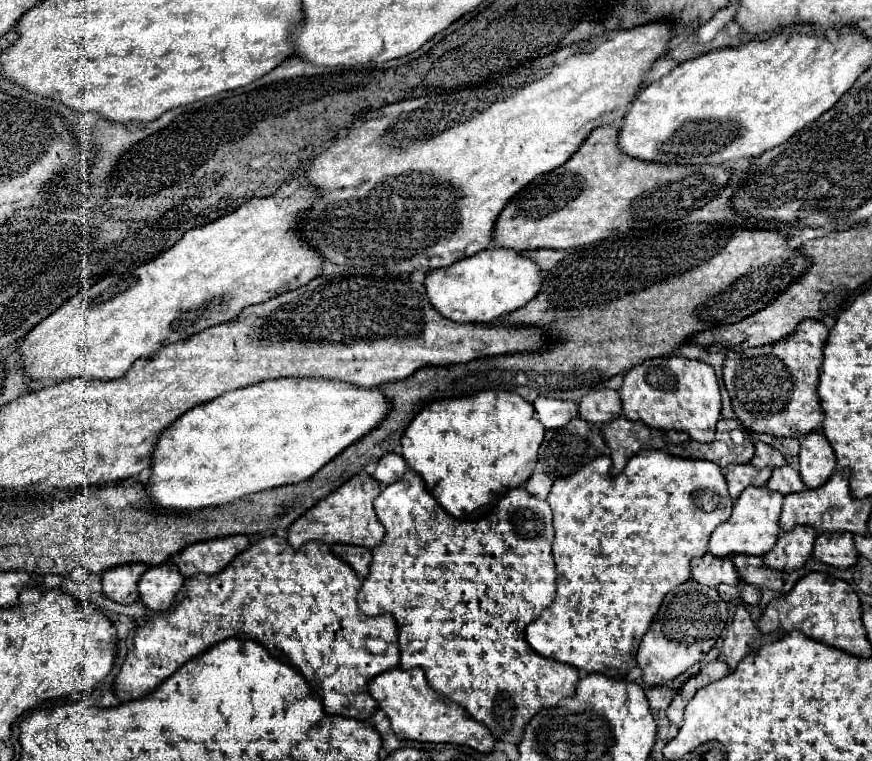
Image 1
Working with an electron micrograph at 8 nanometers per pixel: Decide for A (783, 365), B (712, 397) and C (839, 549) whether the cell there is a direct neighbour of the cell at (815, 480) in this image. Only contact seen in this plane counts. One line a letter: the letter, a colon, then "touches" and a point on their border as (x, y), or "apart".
A: touches (810, 432)
B: apart
C: apart

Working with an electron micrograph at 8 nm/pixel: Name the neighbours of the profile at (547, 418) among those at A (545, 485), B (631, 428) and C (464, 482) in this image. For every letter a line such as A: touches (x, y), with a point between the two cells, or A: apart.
A: apart
B: apart
C: touches (538, 418)

